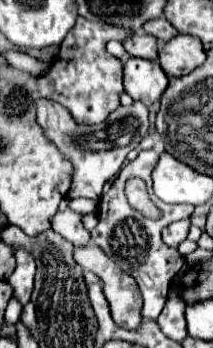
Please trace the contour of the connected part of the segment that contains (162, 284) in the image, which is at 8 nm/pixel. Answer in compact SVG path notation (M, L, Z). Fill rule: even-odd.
M141 150L139 156L133 162L129 162L117 174L117 178L111 184L111 194L107 194L107 204L99 204L99 224L91 230L91 240L97 246L101 246L101 250L111 260L121 262L125 272L131 274L137 280L141 296L143 296L143 310L141 310L141 314L143 314L143 318L151 318L151 320L157 320L159 312L163 310L163 304L165 304L167 292L169 292L169 284L171 284L173 276L179 272L179 268L185 262L185 258L179 256L177 248L169 248L161 240L161 230L167 224L183 220L185 216L193 214L193 206L189 206L189 204L163 204L161 200L157 200L153 196L153 202L157 204L157 208L161 208L163 218L147 220L147 218L143 218L139 212L135 212L127 204L127 198L125 198L125 192L123 192L125 182L131 176L143 178L147 182L147 186L149 186L149 192L151 192L151 170L153 170L157 158L159 158L159 154L155 150Z

